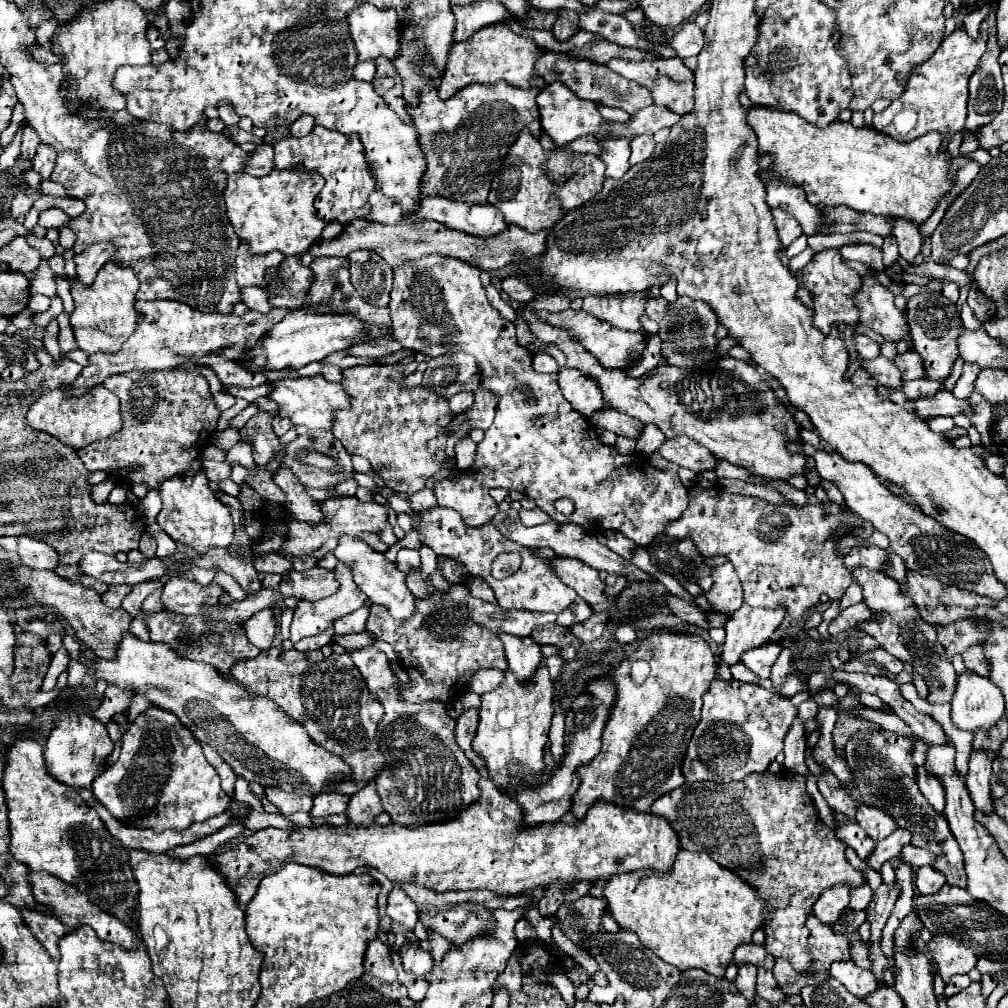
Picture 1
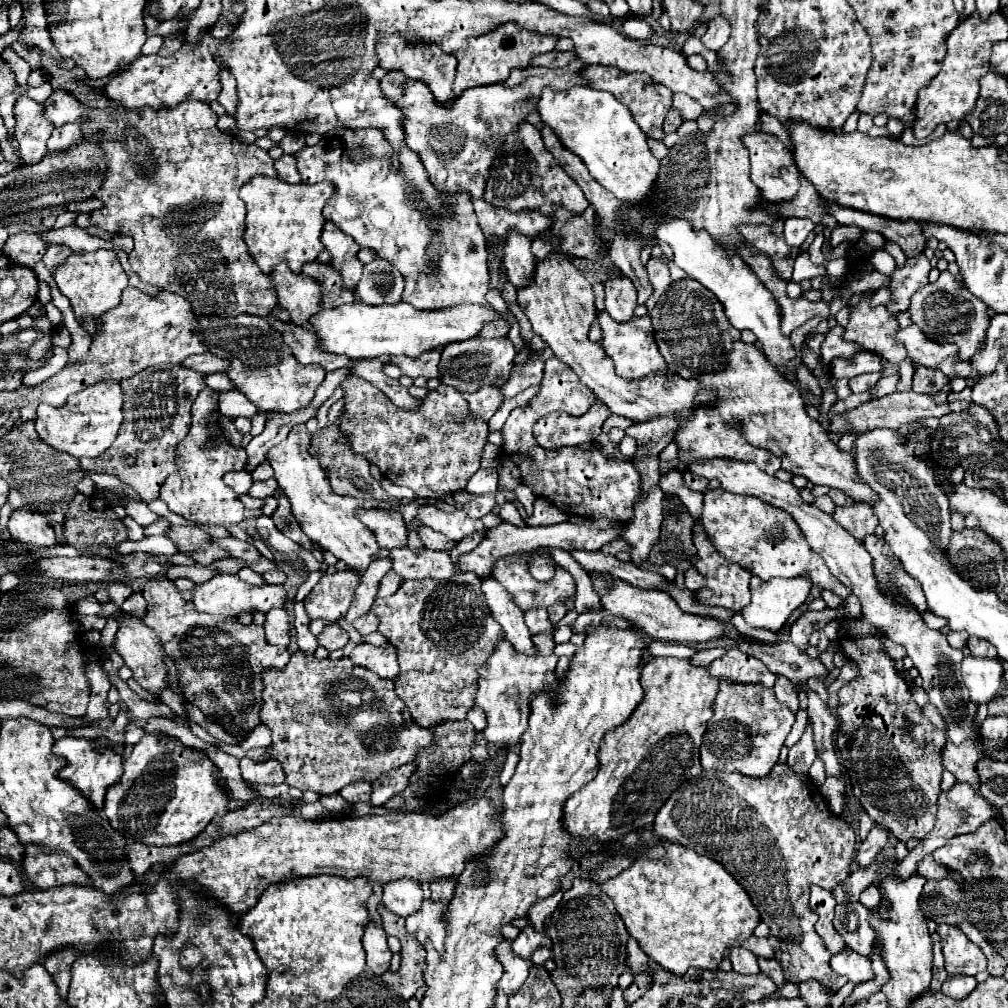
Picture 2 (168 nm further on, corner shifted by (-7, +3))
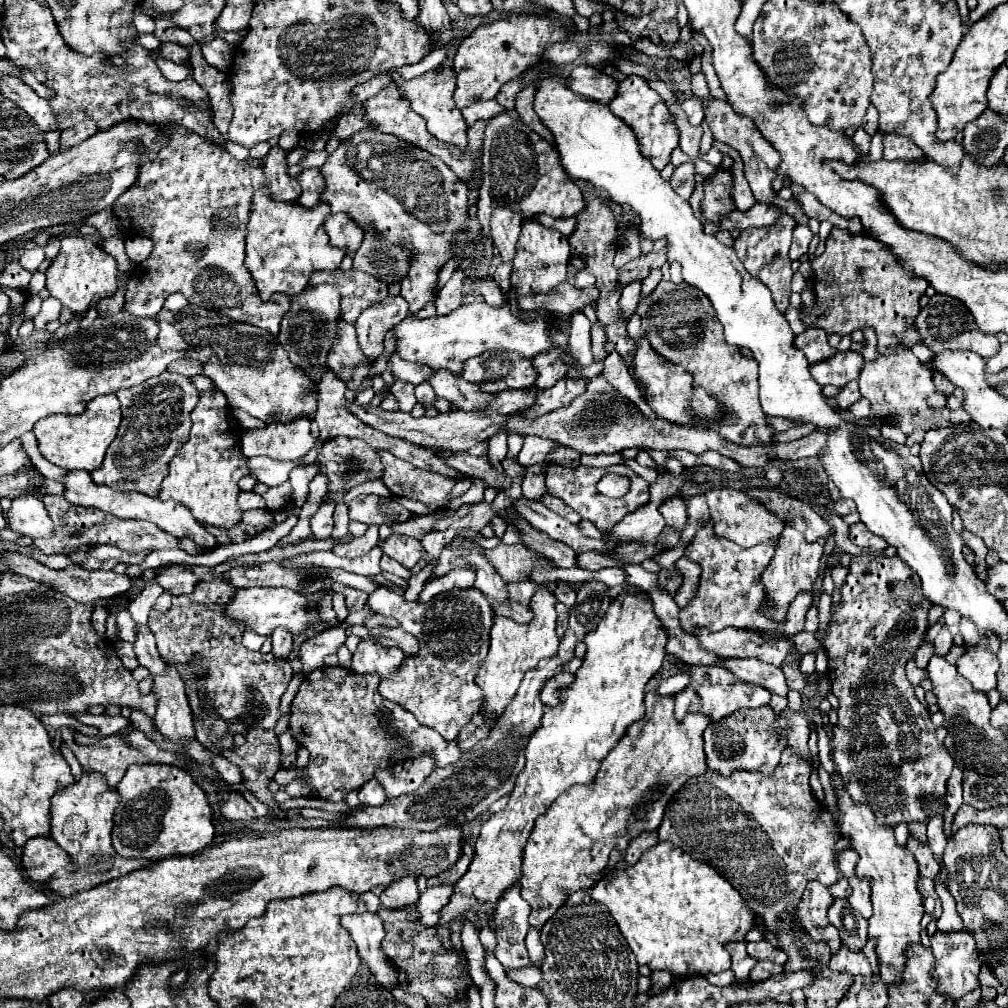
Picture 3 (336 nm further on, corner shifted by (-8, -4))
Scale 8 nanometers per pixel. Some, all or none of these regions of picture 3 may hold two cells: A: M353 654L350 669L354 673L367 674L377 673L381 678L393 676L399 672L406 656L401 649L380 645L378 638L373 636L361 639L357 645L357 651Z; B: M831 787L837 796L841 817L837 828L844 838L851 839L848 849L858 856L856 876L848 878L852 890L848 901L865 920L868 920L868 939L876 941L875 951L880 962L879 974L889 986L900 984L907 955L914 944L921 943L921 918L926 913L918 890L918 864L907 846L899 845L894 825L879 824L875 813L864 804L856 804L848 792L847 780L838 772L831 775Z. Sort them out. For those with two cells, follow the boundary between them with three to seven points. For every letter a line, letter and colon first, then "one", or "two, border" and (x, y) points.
A: one
B: two, border (856, 876), (864, 878), (870, 885), (871, 915), (867, 919)

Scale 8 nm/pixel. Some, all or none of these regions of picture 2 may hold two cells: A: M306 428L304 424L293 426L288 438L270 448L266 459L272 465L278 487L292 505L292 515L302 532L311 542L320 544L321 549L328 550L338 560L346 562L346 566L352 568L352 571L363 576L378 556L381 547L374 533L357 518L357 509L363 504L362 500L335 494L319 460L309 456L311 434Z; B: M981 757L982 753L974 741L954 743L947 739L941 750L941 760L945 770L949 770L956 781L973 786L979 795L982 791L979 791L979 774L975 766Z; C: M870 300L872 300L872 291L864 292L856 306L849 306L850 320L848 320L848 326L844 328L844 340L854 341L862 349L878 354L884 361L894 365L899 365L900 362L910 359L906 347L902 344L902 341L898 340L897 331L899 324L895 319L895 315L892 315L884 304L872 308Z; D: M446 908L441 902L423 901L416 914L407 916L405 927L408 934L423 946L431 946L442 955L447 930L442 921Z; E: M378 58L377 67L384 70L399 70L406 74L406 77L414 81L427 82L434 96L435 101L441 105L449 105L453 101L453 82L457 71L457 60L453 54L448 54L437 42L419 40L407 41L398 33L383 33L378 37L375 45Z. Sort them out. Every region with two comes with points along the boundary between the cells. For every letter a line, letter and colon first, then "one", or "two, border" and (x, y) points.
A: one
B: one
C: one
D: one
E: one

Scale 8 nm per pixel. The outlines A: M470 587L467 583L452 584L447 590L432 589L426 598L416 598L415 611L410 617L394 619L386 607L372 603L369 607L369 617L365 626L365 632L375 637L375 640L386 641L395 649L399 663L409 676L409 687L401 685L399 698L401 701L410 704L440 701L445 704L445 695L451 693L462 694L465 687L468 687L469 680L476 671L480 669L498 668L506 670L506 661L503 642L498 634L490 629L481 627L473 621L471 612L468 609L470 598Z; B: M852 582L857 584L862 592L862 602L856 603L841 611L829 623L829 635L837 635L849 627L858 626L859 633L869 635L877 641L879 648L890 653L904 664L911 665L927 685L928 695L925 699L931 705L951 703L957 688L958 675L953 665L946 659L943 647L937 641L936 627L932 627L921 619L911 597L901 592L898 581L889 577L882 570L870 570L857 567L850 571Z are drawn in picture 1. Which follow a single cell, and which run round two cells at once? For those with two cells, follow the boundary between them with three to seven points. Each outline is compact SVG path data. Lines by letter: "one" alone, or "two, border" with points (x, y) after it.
A: one
B: two, border (862, 601), (871, 616), (861, 621), (858, 625)

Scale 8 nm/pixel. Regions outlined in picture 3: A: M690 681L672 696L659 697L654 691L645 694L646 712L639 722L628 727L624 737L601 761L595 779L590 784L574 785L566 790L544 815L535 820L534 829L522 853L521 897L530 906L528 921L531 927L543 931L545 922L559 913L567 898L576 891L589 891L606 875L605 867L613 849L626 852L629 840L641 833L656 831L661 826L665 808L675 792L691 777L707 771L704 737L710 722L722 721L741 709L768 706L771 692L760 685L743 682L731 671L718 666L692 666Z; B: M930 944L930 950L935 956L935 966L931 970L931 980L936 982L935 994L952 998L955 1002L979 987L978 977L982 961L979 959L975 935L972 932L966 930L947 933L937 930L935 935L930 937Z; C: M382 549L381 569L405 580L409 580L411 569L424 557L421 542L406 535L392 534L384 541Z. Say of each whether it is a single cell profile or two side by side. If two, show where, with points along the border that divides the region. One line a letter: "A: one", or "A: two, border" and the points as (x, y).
A: two, border (672, 696), (673, 713), (678, 720), (687, 714), (699, 713), (709, 722)
B: one
C: two, border (383, 554), (395, 558), (410, 570)

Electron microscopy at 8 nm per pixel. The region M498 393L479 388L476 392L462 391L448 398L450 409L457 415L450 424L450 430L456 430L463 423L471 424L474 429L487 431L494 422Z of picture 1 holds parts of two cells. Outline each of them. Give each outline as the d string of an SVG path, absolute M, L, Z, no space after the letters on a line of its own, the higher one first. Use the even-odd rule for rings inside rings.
M479 388L474 392L475 403L471 410L466 413L458 414L450 424L450 430L456 430L463 423L471 424L474 429L482 429L487 431L494 422L496 415L497 404L500 398L498 393L489 389Z
M462 391L451 398L448 398L448 405L456 415L471 410L474 403L474 392L469 391Z

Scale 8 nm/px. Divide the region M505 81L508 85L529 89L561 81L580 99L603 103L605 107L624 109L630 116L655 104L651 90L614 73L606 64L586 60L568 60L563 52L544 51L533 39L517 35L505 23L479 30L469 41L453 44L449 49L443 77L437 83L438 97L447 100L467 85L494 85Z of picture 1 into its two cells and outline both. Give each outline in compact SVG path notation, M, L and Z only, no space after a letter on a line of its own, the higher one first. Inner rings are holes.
M505 23L481 29L469 41L453 44L449 49L443 77L437 83L438 97L447 100L467 85L494 85L499 81L523 89L542 88L544 79L538 76L535 66L542 54L544 50L539 48L533 39L517 35Z
M545 50L540 60L535 62L535 66L538 76L544 79L544 84L561 81L580 99L603 103L605 107L624 109L630 116L636 115L643 107L655 104L651 90L636 84L636 81L620 77L612 69L607 68L606 64L586 60L568 60L563 52L554 53Z

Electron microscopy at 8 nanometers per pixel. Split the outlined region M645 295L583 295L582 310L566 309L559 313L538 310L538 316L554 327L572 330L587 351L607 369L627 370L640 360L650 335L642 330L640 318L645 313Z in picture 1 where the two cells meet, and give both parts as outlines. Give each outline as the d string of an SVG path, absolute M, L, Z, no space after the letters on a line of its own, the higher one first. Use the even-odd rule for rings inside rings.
M583 295L582 310L600 321L626 331L642 330L640 318L645 313L645 295L602 296Z
M566 309L559 313L550 313L546 310L538 310L538 316L543 321L554 327L572 330L578 336L587 351L603 364L607 369L627 370L632 367L636 361L640 360L650 335L645 330L626 331L613 327L607 321L600 321L595 316L585 313L585 311L575 311Z

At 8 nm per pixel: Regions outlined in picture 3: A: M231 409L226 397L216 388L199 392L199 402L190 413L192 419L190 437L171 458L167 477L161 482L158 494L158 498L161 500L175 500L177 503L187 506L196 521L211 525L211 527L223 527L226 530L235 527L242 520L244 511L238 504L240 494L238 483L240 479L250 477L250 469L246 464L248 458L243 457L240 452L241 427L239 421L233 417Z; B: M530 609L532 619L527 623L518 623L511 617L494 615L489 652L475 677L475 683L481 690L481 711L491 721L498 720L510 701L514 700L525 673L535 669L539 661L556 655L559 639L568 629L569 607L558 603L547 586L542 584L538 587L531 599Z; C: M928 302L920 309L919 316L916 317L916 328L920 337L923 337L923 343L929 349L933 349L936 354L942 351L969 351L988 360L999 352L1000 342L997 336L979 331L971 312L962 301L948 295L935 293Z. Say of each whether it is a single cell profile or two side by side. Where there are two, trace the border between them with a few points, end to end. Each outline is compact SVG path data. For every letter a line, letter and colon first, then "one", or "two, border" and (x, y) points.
A: one
B: two, border (557, 602), (554, 605), (557, 615), (555, 631), (560, 637)
C: one

